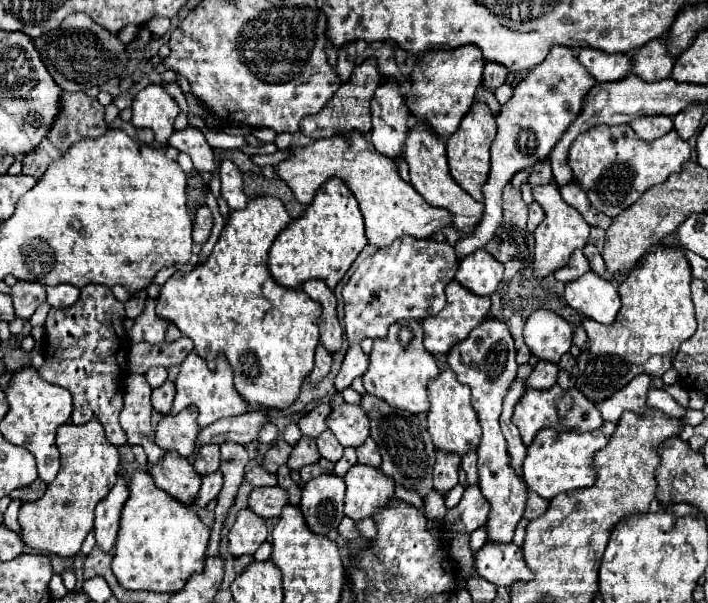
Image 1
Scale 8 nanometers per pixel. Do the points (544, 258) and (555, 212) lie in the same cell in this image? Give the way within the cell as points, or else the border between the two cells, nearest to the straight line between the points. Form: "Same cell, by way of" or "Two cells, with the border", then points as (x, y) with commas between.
Same cell, by way of (552, 253)

